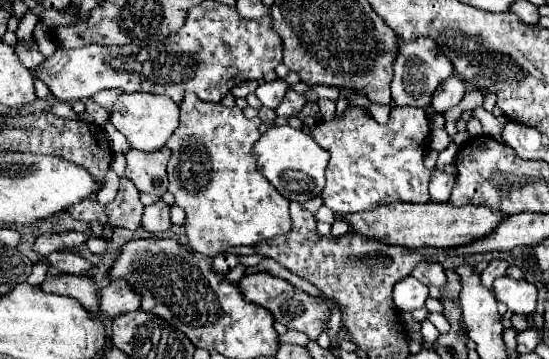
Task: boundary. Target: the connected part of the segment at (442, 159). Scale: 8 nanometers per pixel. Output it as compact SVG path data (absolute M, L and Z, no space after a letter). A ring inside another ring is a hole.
M451 143L445 151L441 151L435 169L437 169L437 171L445 171L447 165L453 165L453 163L455 163L455 153L457 153L457 151L459 151L459 147L457 147L455 143Z

